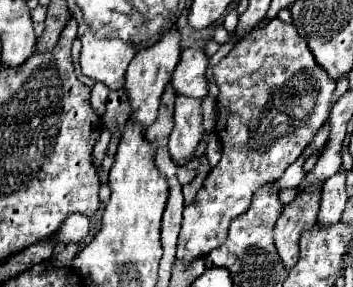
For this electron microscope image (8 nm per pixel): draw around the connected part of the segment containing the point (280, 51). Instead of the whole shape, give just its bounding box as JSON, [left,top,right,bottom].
[177,18,335,266]

